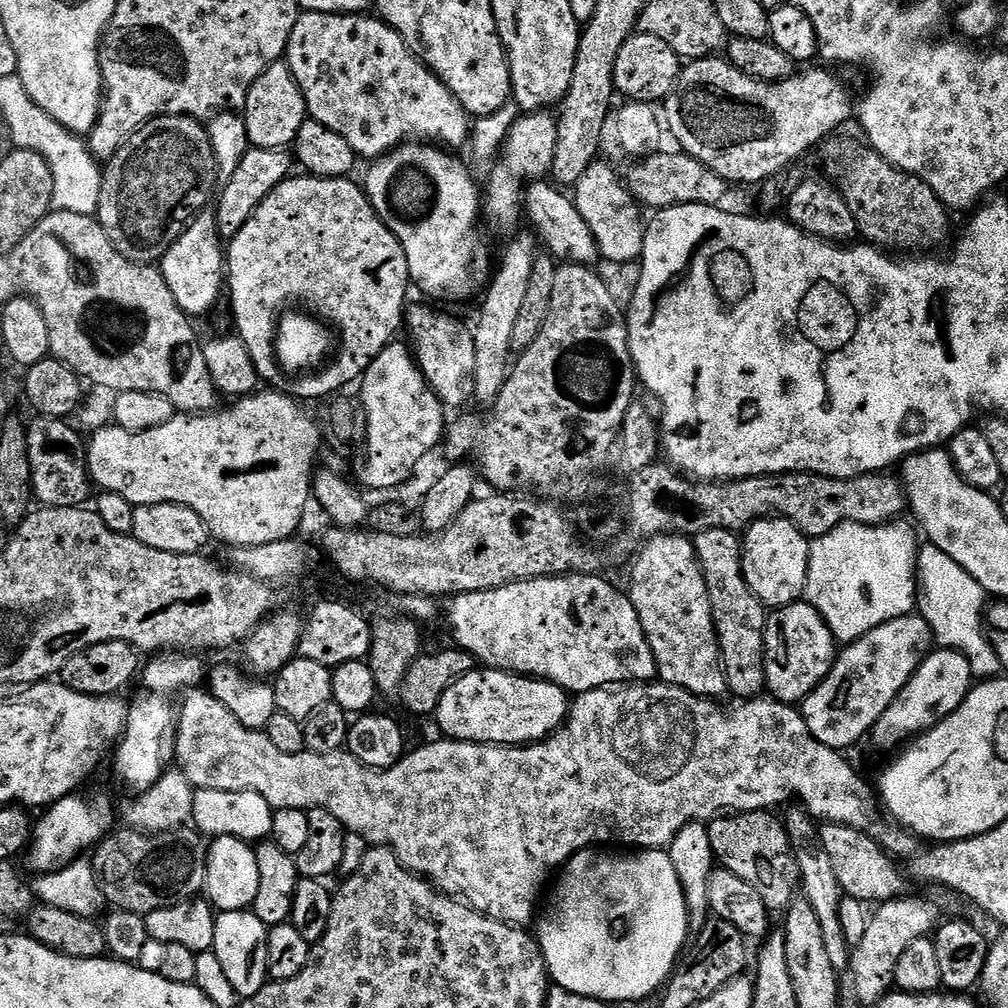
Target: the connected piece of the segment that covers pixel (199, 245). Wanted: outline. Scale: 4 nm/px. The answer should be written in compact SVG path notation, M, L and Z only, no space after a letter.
M213 215L189 226L182 236L182 244L174 245L170 256L163 255L158 267L179 308L189 316L206 313L216 302L224 288L226 260L220 230Z

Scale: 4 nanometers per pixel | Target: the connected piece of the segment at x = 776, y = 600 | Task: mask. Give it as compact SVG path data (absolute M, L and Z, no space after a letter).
M783 518L754 520L747 525L744 534L742 571L752 593L763 605L769 604L772 610L786 604L797 603L805 595L808 586L809 537L805 536L791 520Z

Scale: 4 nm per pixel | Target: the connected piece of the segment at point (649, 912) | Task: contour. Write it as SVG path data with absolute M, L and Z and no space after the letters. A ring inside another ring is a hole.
M585 850L582 852L575 852L572 855L571 861L564 865L562 871L559 873L560 885L556 888L556 893L552 896L552 905L548 908L548 913L544 916L544 921L540 924L540 929L535 929L534 939L540 945L540 952L544 956L544 967L548 969L551 979L554 981L555 987L564 988L568 992L573 992L579 996L589 996L595 1000L603 1000L611 1002L611 1000L644 1000L647 996L652 996L661 991L667 985L674 969L677 967L678 961L676 959L680 956L680 951L684 948L684 943L688 940L688 900L684 897L684 884L680 881L682 879L681 869L678 864L671 860L669 853L664 850Z

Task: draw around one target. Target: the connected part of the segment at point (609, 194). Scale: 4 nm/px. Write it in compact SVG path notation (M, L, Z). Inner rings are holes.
M593 161L574 185L574 196L578 201L580 214L592 228L600 255L605 261L613 260L616 264L624 264L632 259L635 261L644 248L646 224L643 219L640 221L641 209L630 195L625 183L623 186L620 182L613 168L600 161Z

